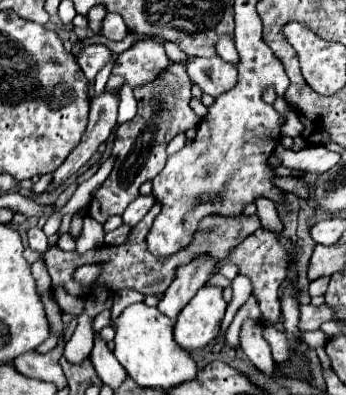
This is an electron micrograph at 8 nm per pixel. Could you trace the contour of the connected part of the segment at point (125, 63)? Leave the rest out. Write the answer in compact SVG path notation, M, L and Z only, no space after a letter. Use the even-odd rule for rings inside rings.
M150 37L136 39L130 49L120 53L114 61L112 75L122 75L130 87L144 85L168 65L164 47Z

